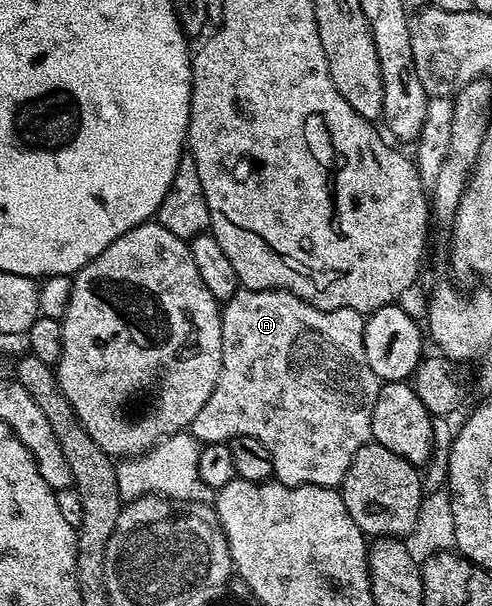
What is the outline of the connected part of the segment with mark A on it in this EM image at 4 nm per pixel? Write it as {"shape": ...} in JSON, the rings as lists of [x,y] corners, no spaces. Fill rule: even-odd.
{"shape":[[[239,288],[230,301],[221,306],[222,311],[222,370],[220,379],[200,415],[190,424],[189,432],[202,443],[228,443],[233,437],[252,435],[252,439],[260,439],[264,447],[268,447],[268,455],[272,455],[274,477],[282,485],[328,485],[341,486],[344,475],[360,447],[370,440],[372,431],[372,411],[376,407],[380,382],[378,376],[368,367],[368,355],[364,355],[364,327],[366,322],[363,314],[351,309],[318,309],[308,304],[295,293],[286,289],[243,289]]]}

